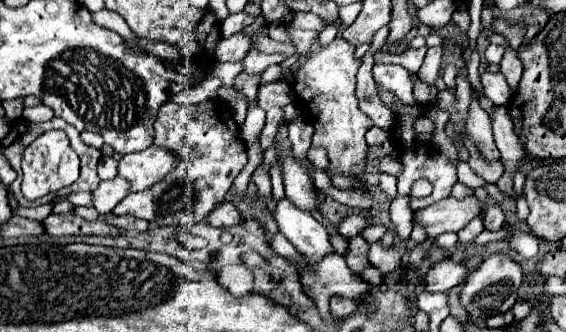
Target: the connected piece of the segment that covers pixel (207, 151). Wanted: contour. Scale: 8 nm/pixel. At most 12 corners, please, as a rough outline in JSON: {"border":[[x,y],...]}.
{"border":[[164,103],[154,143],[174,173],[114,215],[204,221],[248,163],[228,103]]}

